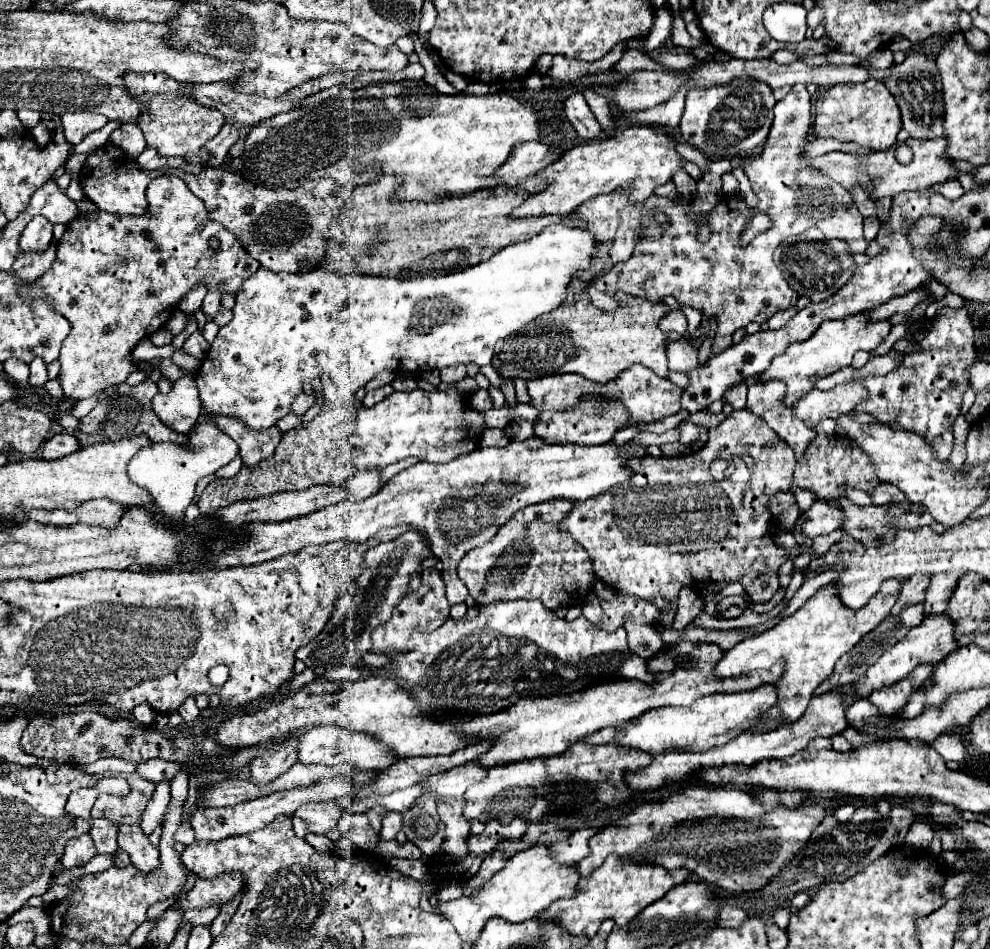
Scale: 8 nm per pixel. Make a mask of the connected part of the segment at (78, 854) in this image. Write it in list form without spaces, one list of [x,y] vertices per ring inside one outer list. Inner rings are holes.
[[[80,835],[80,837],[74,837],[68,841],[68,845],[64,847],[64,855],[62,855],[60,863],[66,869],[70,869],[76,865],[86,865],[94,855],[96,855],[96,849],[94,849],[90,835]]]

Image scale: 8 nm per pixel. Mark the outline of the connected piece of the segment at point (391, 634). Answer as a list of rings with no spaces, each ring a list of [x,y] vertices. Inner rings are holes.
[[[424,569],[422,573],[422,583],[416,591],[412,591],[408,597],[404,597],[394,613],[392,619],[386,625],[380,625],[378,629],[372,631],[372,643],[374,643],[374,653],[388,653],[392,649],[396,651],[407,651],[407,641],[414,631],[436,631],[450,615],[450,603],[444,595],[444,581],[440,571],[432,569]]]

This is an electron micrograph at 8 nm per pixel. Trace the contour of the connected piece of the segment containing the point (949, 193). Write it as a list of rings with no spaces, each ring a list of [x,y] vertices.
[[[957,180],[947,181],[943,184],[936,184],[927,188],[927,190],[930,192],[939,192],[950,200],[956,200],[965,193],[965,190]]]

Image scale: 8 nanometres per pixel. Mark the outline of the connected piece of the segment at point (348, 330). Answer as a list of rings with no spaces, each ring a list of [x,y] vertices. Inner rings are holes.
[[[550,225],[530,241],[512,243],[500,249],[488,261],[436,279],[396,281],[360,273],[338,275],[324,269],[290,275],[262,267],[236,295],[232,321],[218,331],[194,377],[200,389],[204,421],[196,423],[194,429],[186,433],[186,443],[156,443],[142,447],[128,463],[128,477],[132,483],[148,491],[154,513],[166,523],[174,523],[192,503],[196,483],[206,475],[214,475],[238,455],[236,443],[220,431],[216,415],[232,417],[256,431],[264,431],[290,413],[294,399],[304,393],[306,383],[322,379],[324,373],[338,389],[342,389],[342,399],[352,403],[356,391],[386,369],[400,367],[400,373],[418,371],[420,375],[428,369],[442,369],[458,363],[476,363],[480,367],[490,365],[496,341],[520,331],[538,315],[556,309],[566,297],[566,285],[572,275],[580,269],[588,269],[592,253],[594,237],[588,231]],[[436,303],[448,303],[454,313],[446,319],[436,319]]]

